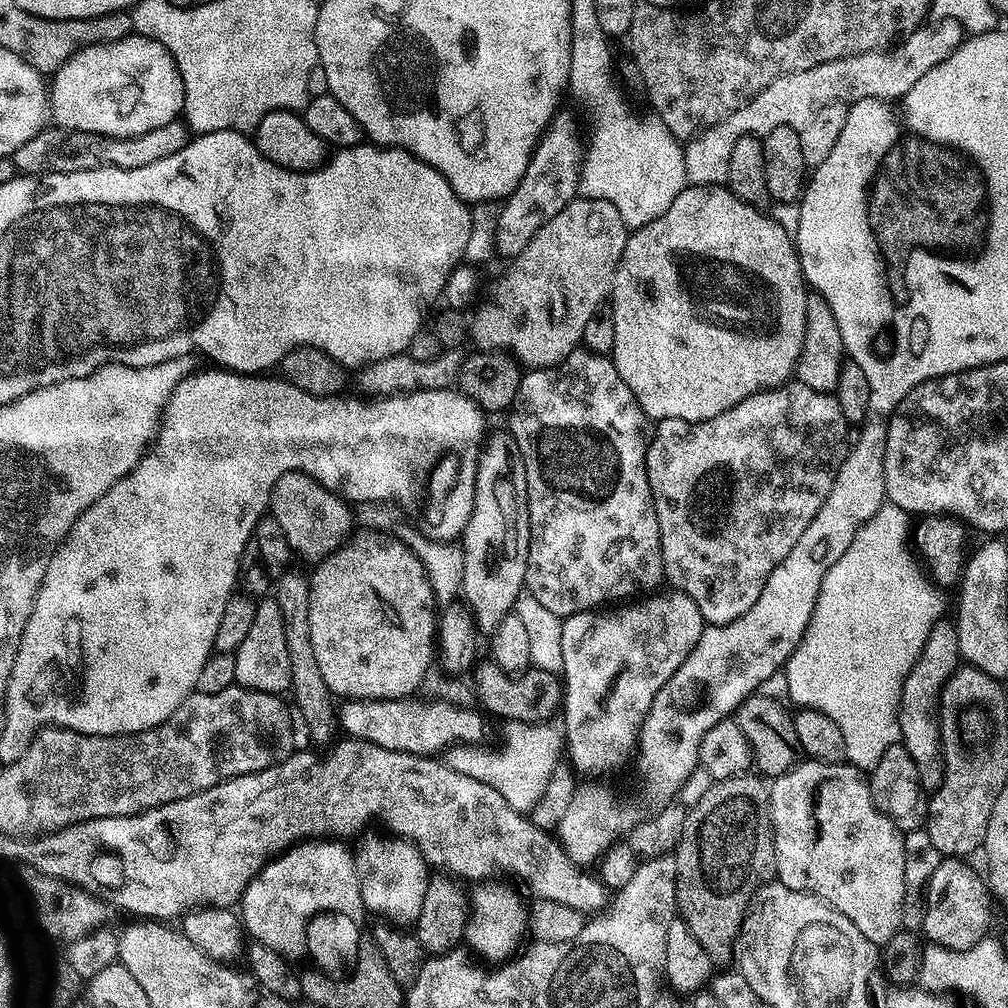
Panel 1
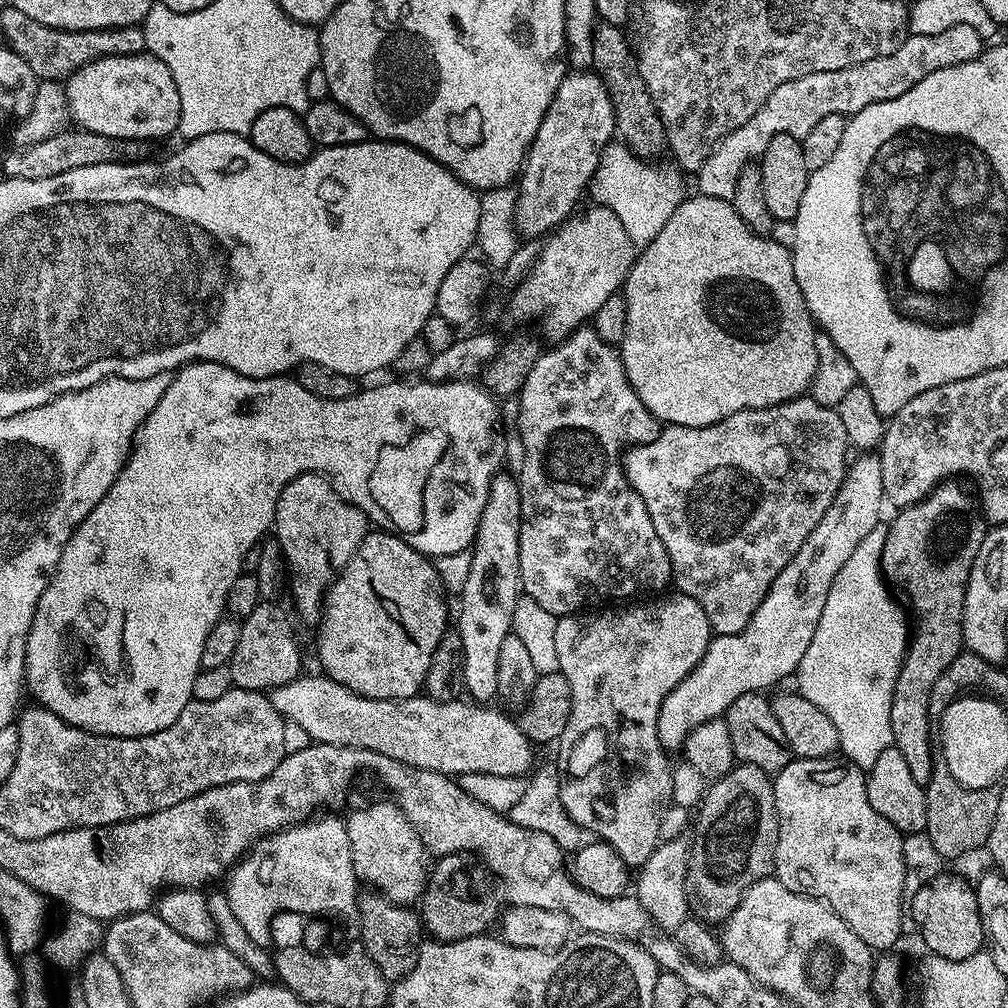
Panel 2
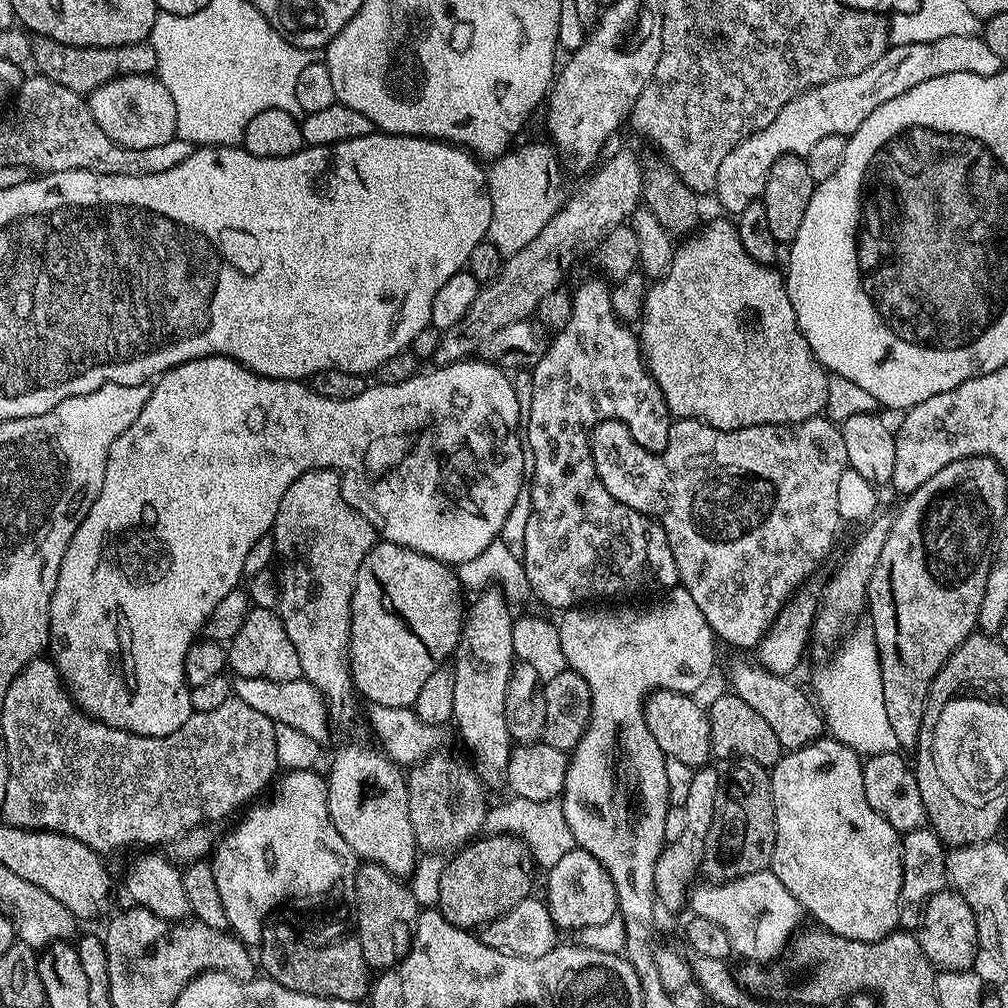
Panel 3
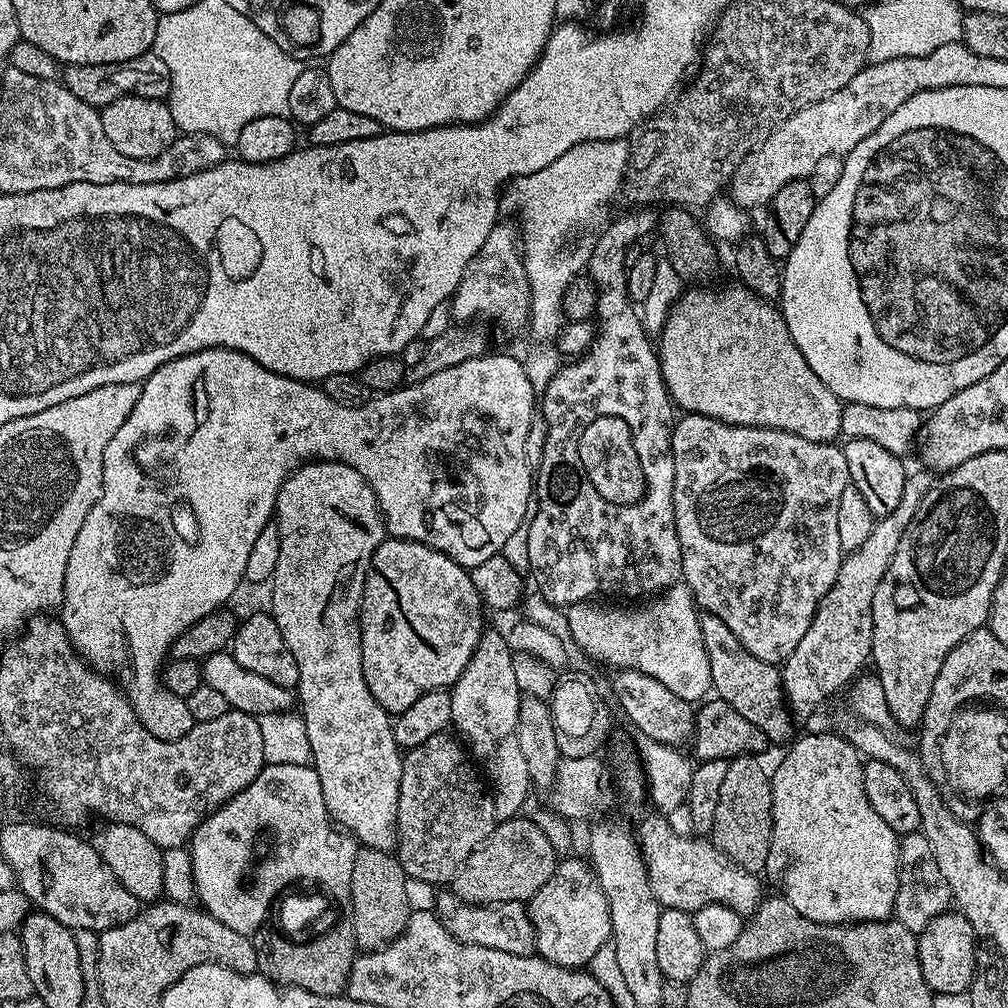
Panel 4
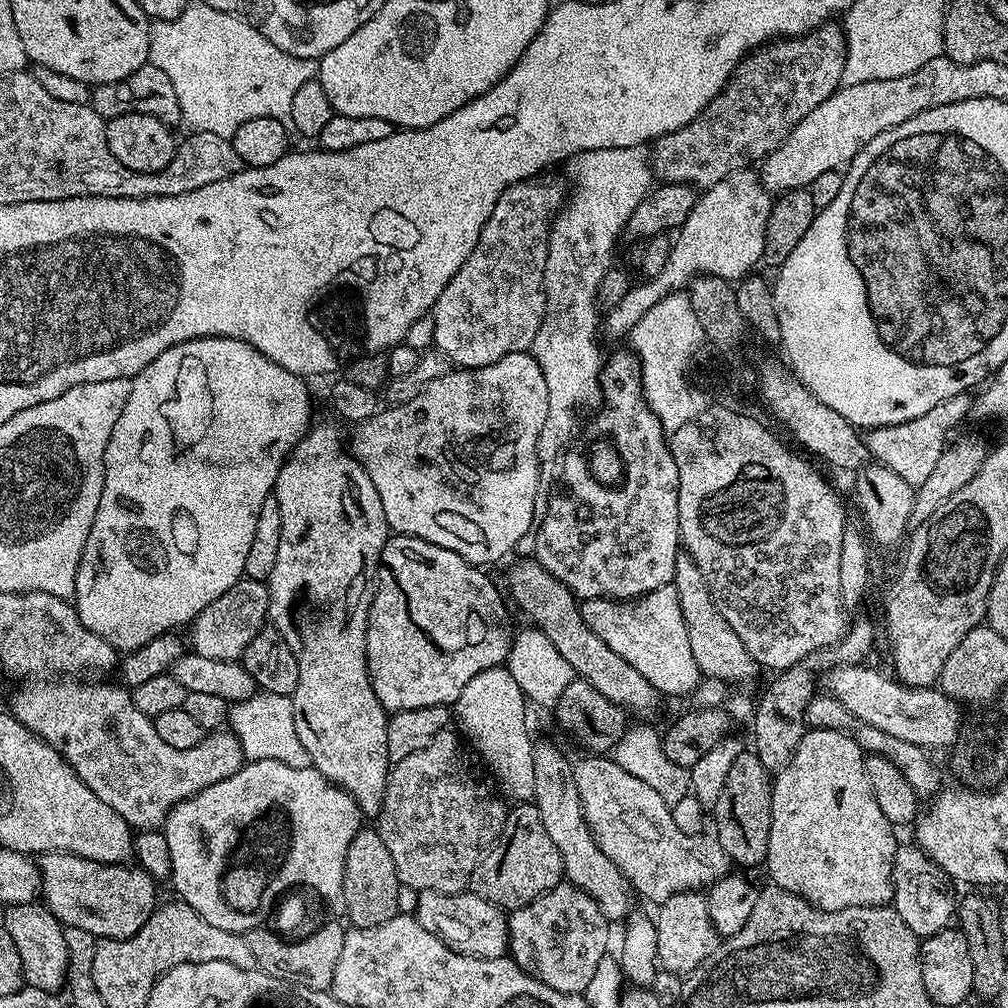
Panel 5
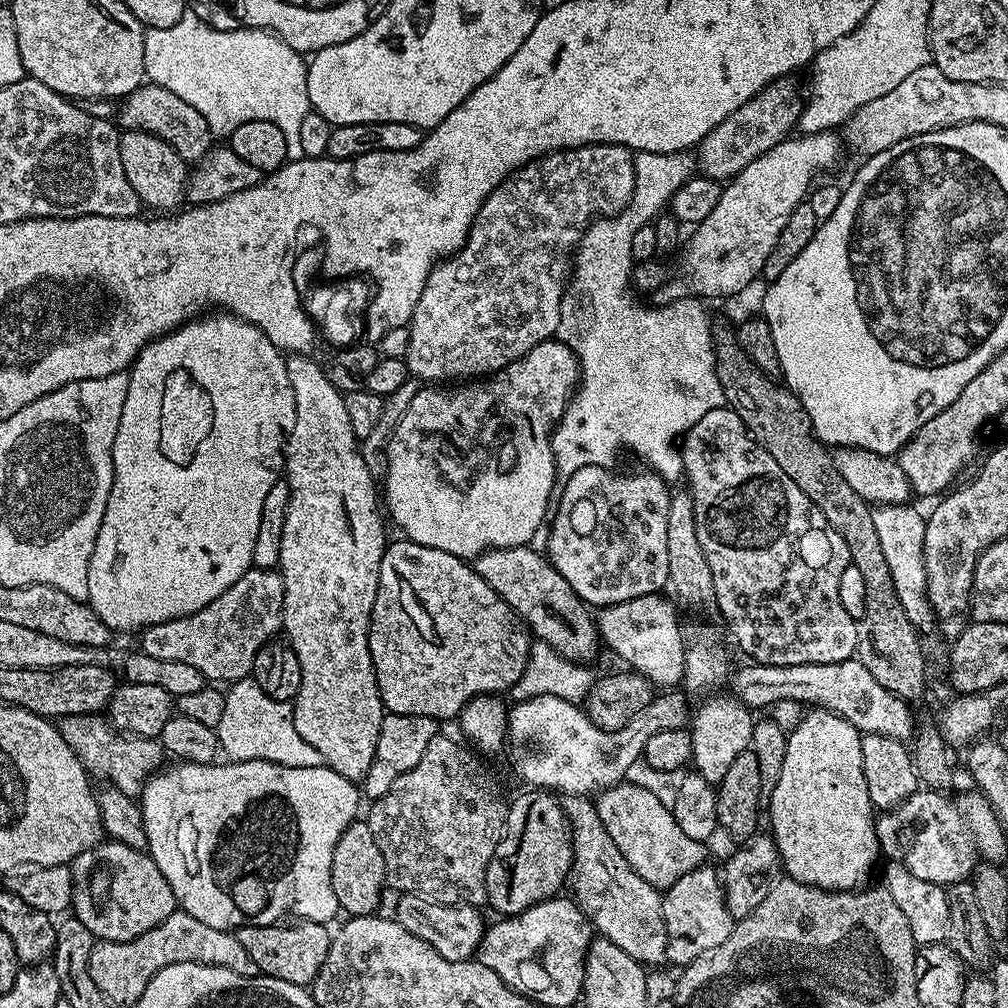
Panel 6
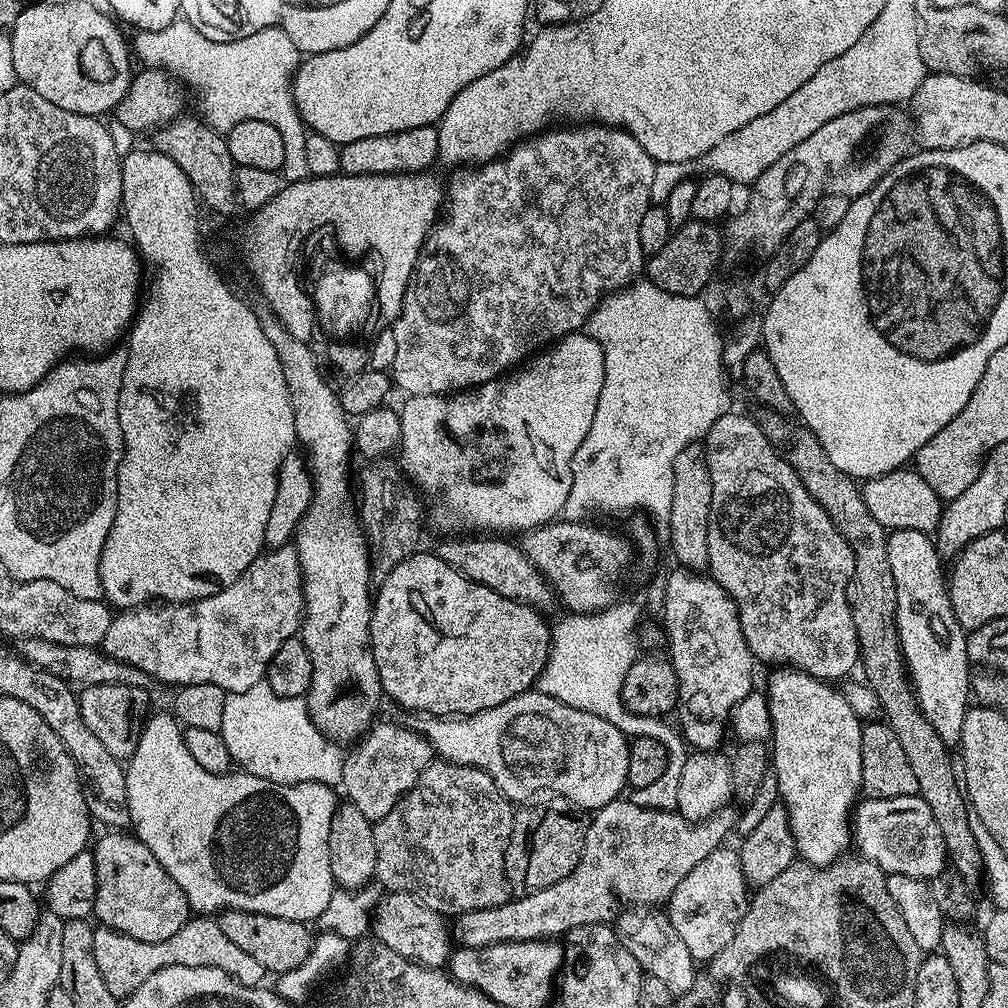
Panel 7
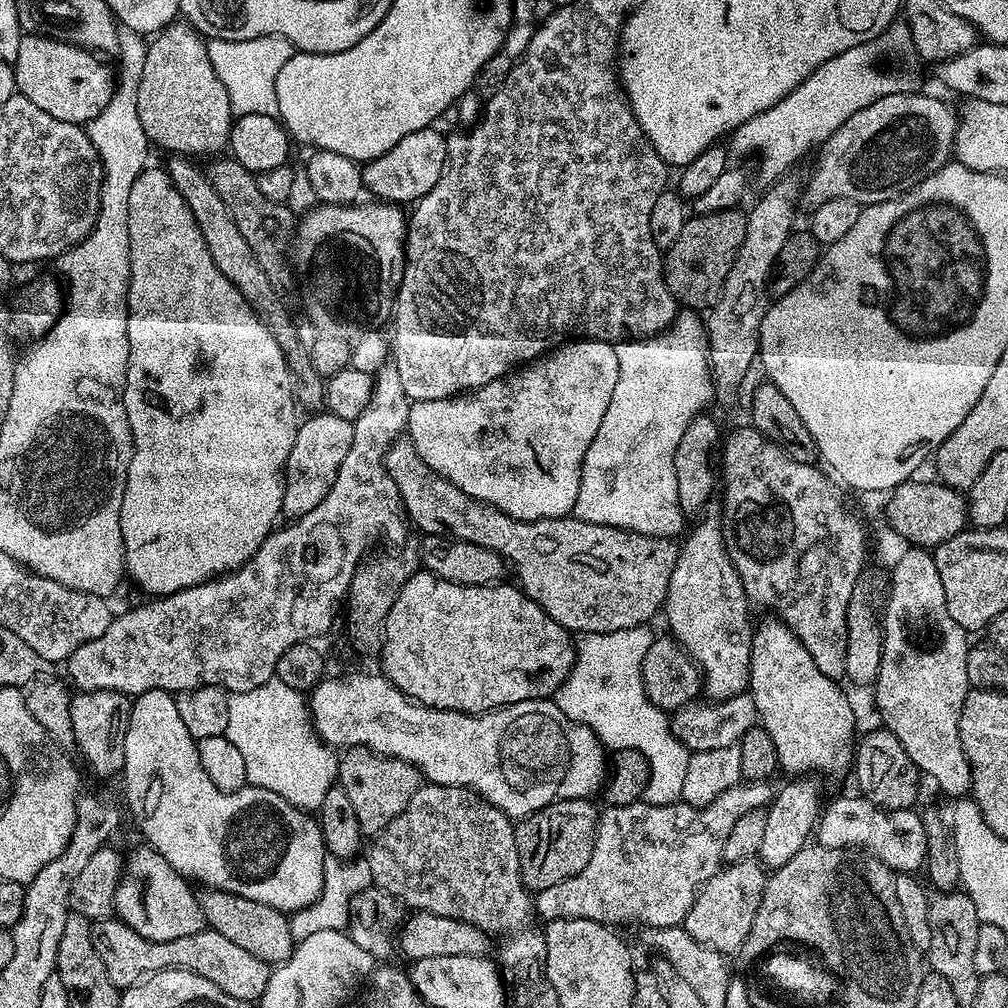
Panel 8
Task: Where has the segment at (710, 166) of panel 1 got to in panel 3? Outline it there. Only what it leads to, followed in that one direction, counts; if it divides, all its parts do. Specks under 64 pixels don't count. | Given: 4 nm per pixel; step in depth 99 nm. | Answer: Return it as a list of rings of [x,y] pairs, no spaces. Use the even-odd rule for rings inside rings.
[[[951,36],[938,38],[934,42],[914,42],[889,47],[888,52],[882,54],[882,58],[878,58],[878,62],[870,66],[870,70],[862,70],[862,74],[854,74],[850,78],[838,78],[817,88],[807,88],[805,92],[799,92],[789,104],[782,106],[782,110],[776,115],[774,122],[770,122],[770,126],[766,126],[760,132],[753,132],[738,146],[734,146],[734,150],[730,150],[726,158],[722,158],[722,166],[718,166],[714,197],[716,196],[717,202],[726,211],[732,212],[728,214],[739,214],[742,210],[746,210],[746,206],[757,203],[763,197],[770,166],[774,166],[774,162],[778,162],[782,157],[790,155],[807,157],[810,146],[814,146],[818,138],[851,136],[854,130],[858,130],[858,126],[862,126],[862,122],[866,122],[866,118],[870,118],[870,114],[874,114],[874,110],[878,110],[878,106],[882,106],[882,102],[890,102],[890,98],[898,98],[898,94],[914,90],[918,82],[926,82],[930,78],[942,78],[942,74],[989,76],[1000,71],[1001,67],[1002,61],[998,54],[994,54],[980,36]]]

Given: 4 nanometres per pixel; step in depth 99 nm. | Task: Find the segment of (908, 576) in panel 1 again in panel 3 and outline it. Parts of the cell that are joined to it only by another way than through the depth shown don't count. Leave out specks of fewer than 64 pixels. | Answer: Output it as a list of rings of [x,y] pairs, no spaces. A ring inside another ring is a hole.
[[[871,627],[853,628],[835,649],[834,655],[836,657],[829,662],[828,668],[817,674],[814,691],[831,739],[850,746],[864,758],[874,754],[900,752],[898,738],[894,738],[894,730],[890,730],[890,721],[886,719],[880,655]]]

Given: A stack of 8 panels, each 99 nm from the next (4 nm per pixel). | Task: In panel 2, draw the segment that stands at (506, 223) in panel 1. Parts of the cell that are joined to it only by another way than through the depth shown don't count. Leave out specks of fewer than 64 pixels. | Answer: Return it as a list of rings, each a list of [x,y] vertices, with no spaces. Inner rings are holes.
[[[592,70],[569,71],[546,110],[542,126],[538,126],[538,134],[518,173],[520,188],[516,192],[514,227],[521,237],[543,237],[577,211],[576,203],[591,185],[604,147],[613,143],[616,135],[615,110],[604,81]]]

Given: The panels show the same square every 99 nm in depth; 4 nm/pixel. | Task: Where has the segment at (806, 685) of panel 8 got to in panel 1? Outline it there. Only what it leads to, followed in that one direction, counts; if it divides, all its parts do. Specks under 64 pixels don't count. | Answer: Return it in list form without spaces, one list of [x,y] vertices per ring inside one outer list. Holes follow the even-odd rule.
[[[805,759],[803,762],[797,763],[796,767],[791,768],[786,774],[775,777],[771,781],[770,791],[768,793],[768,815],[772,817],[772,841],[774,842],[774,854],[776,855],[776,875],[775,879],[779,883],[786,885],[790,890],[795,892],[806,892],[809,896],[816,896],[819,900],[826,901],[832,908],[836,908],[842,914],[846,914],[846,918],[850,918],[854,922],[854,926],[858,926],[858,930],[862,930],[862,934],[877,946],[882,946],[886,942],[890,942],[890,938],[894,938],[894,934],[901,931],[902,914],[904,913],[904,833],[894,826],[894,822],[886,814],[882,814],[876,809],[876,804],[872,801],[872,792],[868,789],[868,780],[865,773],[861,769],[855,768],[853,764],[847,762],[843,764],[823,764],[817,760]]]

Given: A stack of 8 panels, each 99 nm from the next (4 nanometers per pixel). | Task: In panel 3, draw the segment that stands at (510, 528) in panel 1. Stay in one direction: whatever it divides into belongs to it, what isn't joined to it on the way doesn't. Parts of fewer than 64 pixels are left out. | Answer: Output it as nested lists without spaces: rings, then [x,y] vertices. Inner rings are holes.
[[[499,590],[484,592],[476,601],[471,601],[466,612],[464,629],[456,647],[454,657],[454,714],[452,720],[464,739],[464,744],[476,755],[474,767],[481,780],[489,789],[503,785],[506,780],[508,763],[512,757],[514,741],[508,723],[506,722],[506,686],[510,682],[510,674],[515,657],[514,634],[512,625],[514,621],[513,609],[510,607],[504,593]]]

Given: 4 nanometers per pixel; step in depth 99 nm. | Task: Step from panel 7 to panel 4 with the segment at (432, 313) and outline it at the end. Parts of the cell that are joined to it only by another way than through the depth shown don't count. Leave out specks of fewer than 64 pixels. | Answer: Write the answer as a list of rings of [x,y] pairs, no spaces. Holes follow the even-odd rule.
[[[498,222],[494,230],[490,230],[490,238],[482,242],[482,250],[470,258],[466,274],[462,274],[462,282],[458,282],[450,301],[451,319],[456,322],[493,320],[500,324],[502,331],[516,332],[519,328],[529,327],[531,306],[532,291],[528,285],[521,241],[516,241],[516,232],[510,225]]]

